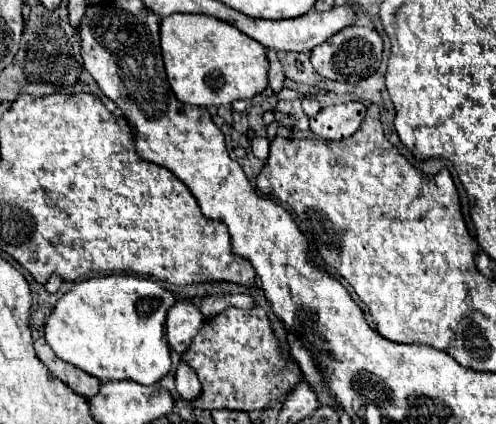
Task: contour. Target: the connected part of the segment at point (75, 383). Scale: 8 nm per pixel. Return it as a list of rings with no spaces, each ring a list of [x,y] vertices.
[[[40,336],[40,338],[34,342],[34,348],[36,348],[36,354],[38,354],[40,362],[42,362],[56,378],[64,380],[64,382],[66,382],[74,392],[78,392],[80,396],[90,398],[90,396],[94,396],[94,394],[100,390],[100,382],[98,382],[94,376],[90,376],[90,374],[86,374],[86,372],[82,372],[82,370],[76,370],[76,368],[70,366],[68,362],[56,358],[56,354],[52,352],[52,348],[46,344],[44,336]]]

